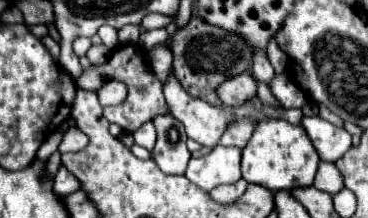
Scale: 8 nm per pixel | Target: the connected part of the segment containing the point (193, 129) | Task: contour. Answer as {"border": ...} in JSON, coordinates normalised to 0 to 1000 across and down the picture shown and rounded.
{"border":[[[470,339],[459,349],[459,367],[454,367],[448,394],[443,394],[443,431],[448,431],[448,459],[454,459],[454,477],[459,477],[459,523],[476,532],[476,541],[503,578],[503,615],[508,615],[514,633],[535,642],[541,661],[568,670],[568,679],[590,670],[606,596],[617,596],[617,578],[628,578],[633,560],[644,560],[644,550],[655,550],[655,541],[677,541],[693,578],[698,578],[698,560],[715,550],[715,541],[769,541],[769,550],[780,550],[780,560],[791,560],[791,569],[813,569],[818,541],[823,541],[818,505],[802,505],[802,495],[796,495],[796,505],[774,505],[774,495],[764,495],[764,486],[726,486],[726,477],[709,468],[704,440],[677,450],[677,468],[660,477],[660,486],[579,486],[579,477],[568,477],[568,468],[557,468],[557,459],[546,459],[546,450],[519,450],[519,440],[492,404],[492,385],[476,376],[476,349],[470,349]]]}

